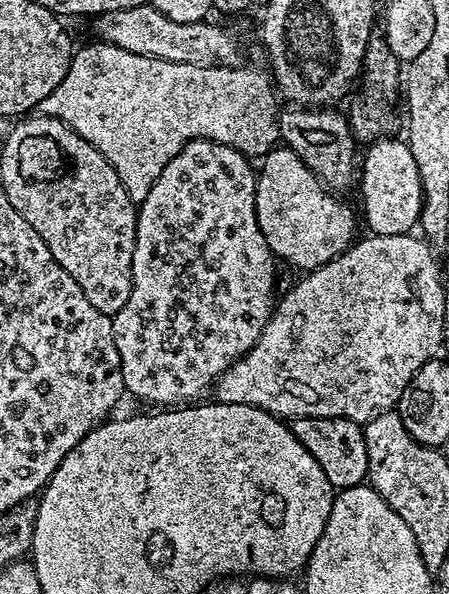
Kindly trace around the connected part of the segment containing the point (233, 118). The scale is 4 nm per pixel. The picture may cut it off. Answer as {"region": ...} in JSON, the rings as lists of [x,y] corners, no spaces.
{"region":[[[96,43],[74,51],[67,74],[63,74],[63,82],[59,82],[59,86],[43,98],[39,112],[43,116],[59,118],[91,142],[91,146],[95,146],[95,150],[111,162],[115,174],[119,174],[123,190],[127,190],[135,202],[145,200],[147,194],[151,194],[151,186],[155,178],[163,174],[163,166],[167,166],[167,162],[171,162],[171,158],[175,158],[187,142],[214,140],[238,148],[250,158],[266,156],[278,143],[279,100],[270,81],[266,77],[265,81],[259,73],[238,66],[204,68],[201,65],[167,62],[143,54],[131,54],[114,44]]]}

